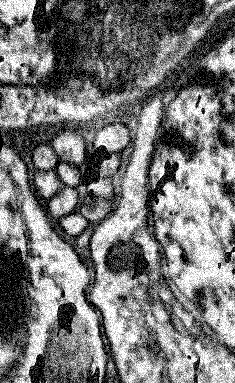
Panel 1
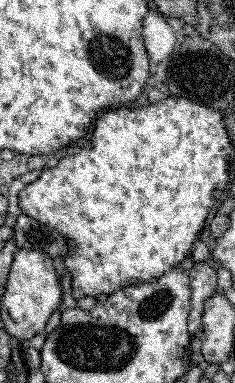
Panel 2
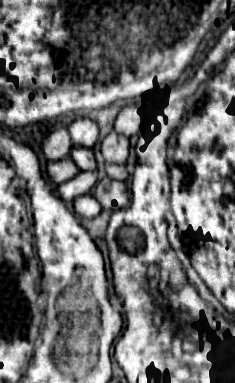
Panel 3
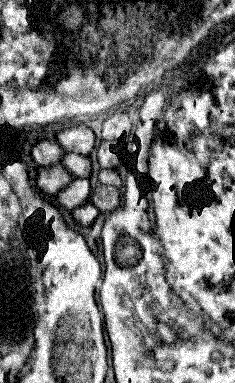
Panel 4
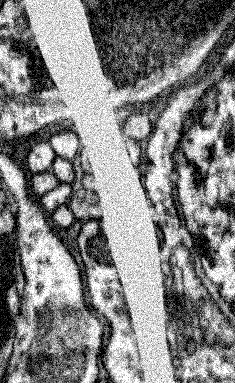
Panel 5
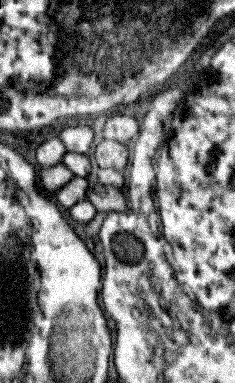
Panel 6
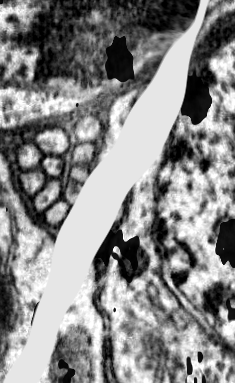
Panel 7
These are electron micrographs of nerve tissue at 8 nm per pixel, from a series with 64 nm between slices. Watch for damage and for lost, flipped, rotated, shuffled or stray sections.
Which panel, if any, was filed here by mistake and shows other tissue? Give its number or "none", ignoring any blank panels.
2

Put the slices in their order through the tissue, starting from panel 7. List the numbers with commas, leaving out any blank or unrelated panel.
7, 1, 4, 6, 5, 3

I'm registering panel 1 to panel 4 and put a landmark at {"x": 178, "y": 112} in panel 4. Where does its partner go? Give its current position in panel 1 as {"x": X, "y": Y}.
{"x": 181, "y": 111}

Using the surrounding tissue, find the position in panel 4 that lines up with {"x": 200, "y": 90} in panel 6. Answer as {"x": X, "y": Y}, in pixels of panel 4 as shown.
{"x": 196, "y": 92}

